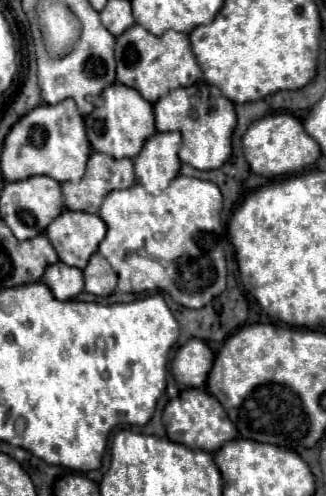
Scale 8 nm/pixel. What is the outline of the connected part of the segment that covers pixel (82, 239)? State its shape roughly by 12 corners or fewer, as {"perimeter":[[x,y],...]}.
{"perimeter":[[64,210],[46,228],[60,262],[84,270],[106,236],[96,214]]}

